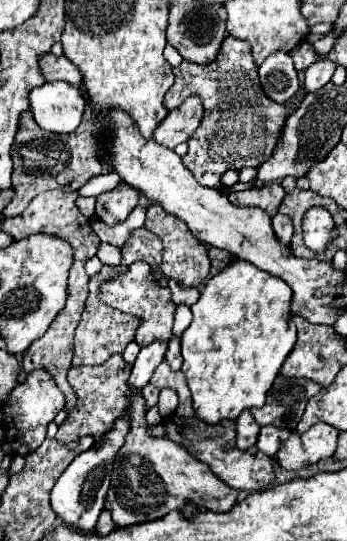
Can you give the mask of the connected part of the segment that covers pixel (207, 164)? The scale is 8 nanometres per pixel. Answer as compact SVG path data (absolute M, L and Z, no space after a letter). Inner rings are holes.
M227 36L215 62L201 66L183 60L179 66L175 66L175 84L165 96L165 106L169 110L177 108L191 94L201 96L205 114L199 130L187 142L189 150L181 160L199 184L217 188L221 192L229 192L229 186L221 184L221 176L227 170L261 166L265 160L269 160L275 148L275 140L289 116L289 110L285 106L265 108L265 104L261 104L261 88L251 86L249 66L257 66L249 44L239 38Z

